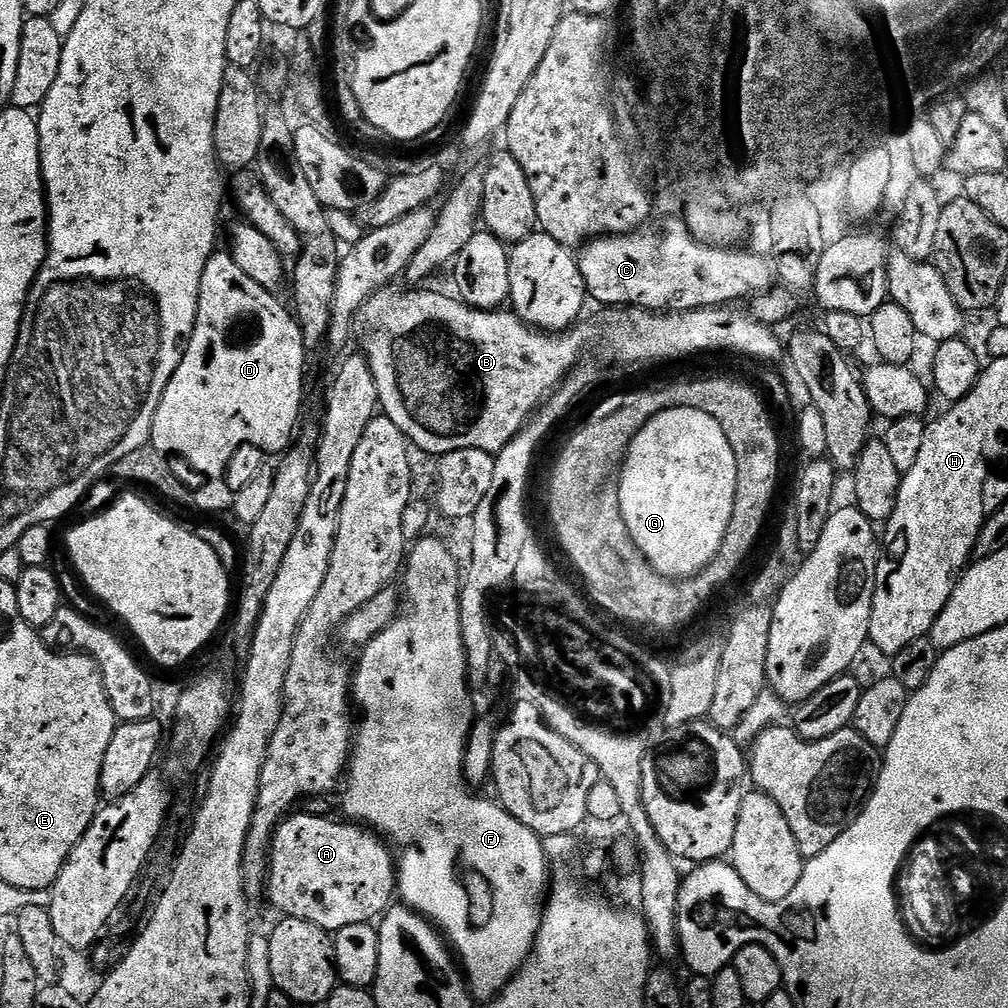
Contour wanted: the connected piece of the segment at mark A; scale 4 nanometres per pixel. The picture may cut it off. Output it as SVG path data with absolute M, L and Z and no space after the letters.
M297 814L285 815L284 819L276 825L270 836L270 847L268 849L267 875L266 875L266 897L274 907L280 911L279 915L284 918L302 918L306 922L314 922L314 926L325 928L330 934L337 934L343 928L356 928L359 924L368 924L379 921L384 913L388 911L397 891L396 882L397 869L394 867L394 852L391 847L375 832L355 822L343 822L339 824L336 820L327 820L324 816L296 816Z

